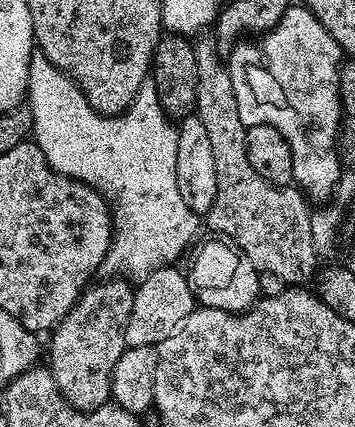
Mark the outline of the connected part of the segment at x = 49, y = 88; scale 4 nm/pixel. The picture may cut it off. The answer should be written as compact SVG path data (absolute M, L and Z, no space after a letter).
M36 52L29 64L26 106L32 112L34 141L41 144L48 126L60 126L64 154L49 164L53 170L64 166L64 174L94 187L110 203L115 230L103 273L139 284L156 270L171 267L196 234L198 215L182 200L175 179L177 127L165 114L155 86L144 84L124 113L104 117L84 99L84 90L51 61L51 57Z

